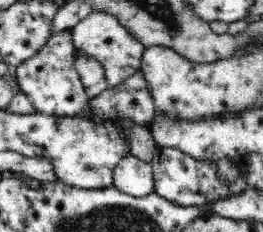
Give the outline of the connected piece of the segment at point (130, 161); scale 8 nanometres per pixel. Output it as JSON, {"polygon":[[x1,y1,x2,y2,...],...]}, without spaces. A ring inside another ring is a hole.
{"polygon":[[134,155,124,157,114,169,113,186,136,198,154,193,151,163,142,161]]}

